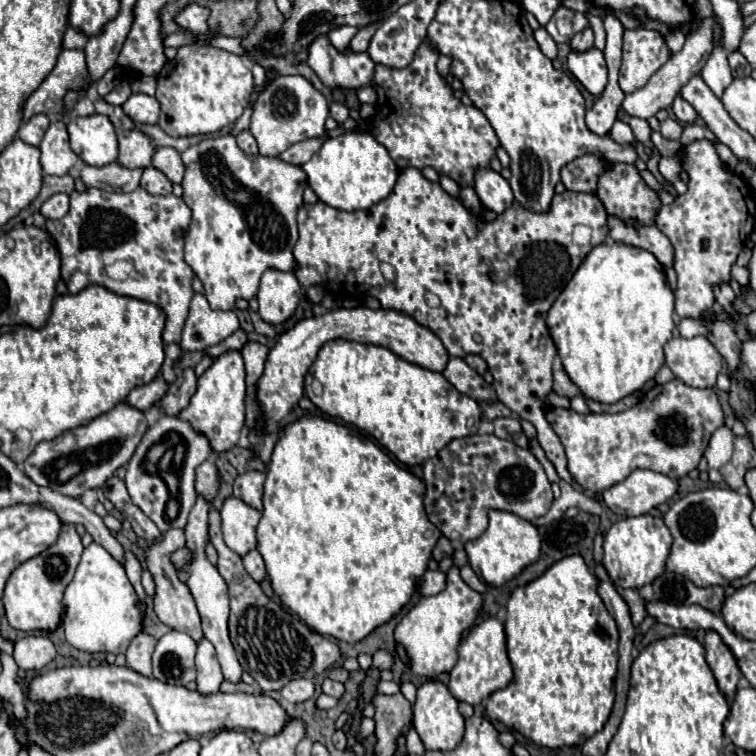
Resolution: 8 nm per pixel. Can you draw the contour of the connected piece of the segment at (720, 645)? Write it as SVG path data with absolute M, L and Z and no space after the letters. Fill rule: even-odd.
M706 631L704 649L706 649L706 661L718 681L720 691L730 699L736 693L738 679L742 677L732 651L724 645L722 637L716 631Z

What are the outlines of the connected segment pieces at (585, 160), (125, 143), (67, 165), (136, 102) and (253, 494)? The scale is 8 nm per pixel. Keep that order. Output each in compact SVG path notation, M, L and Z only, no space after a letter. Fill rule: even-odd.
M582 155L560 169L560 179L570 191L596 191L596 175L604 171L602 159L596 155Z
M138 129L118 131L118 163L126 169L142 169L152 163L152 141Z
M56 119L48 127L40 143L40 153L42 153L40 157L42 169L48 175L66 175L78 163L78 155L68 145L66 123L62 119Z
M144 93L130 95L130 99L122 105L122 109L136 123L150 123L150 125L158 123L160 105L150 95L144 95Z
M246 471L234 481L234 497L242 499L246 505L262 511L262 487L266 475L262 471Z

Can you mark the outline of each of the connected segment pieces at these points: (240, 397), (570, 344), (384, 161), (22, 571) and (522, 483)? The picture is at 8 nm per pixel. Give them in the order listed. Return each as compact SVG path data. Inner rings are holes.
M238 351L222 353L212 367L198 379L196 395L192 397L190 405L180 411L180 419L188 421L194 431L202 433L212 451L224 453L238 445L242 427L244 427L244 395L246 395L246 375L244 375L244 361Z
M622 243L594 247L568 287L560 293L546 319L566 375L582 391L584 399L598 403L616 403L638 391L664 365L664 343L674 329L674 293L666 283L664 269L654 255Z
M344 133L330 137L322 149L302 165L302 169L308 175L308 185L320 201L342 211L358 211L376 205L390 195L398 179L396 163L388 155L386 147L370 133Z
M64 525L60 539L42 555L22 563L10 575L6 589L4 589L4 611L6 619L14 629L20 631L54 631L60 625L62 617L62 595L66 585L72 581L74 571L80 563L82 543L74 529L74 525Z
M468 435L450 441L436 457L424 463L424 507L428 519L452 543L466 543L484 533L488 511L502 509L534 521L552 505L552 489L538 459L512 441L496 435Z

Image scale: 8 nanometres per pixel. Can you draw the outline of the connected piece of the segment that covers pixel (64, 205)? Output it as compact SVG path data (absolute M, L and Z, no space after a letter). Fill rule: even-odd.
M56 193L52 195L42 207L40 213L46 219L62 219L68 213L68 195L66 193Z

